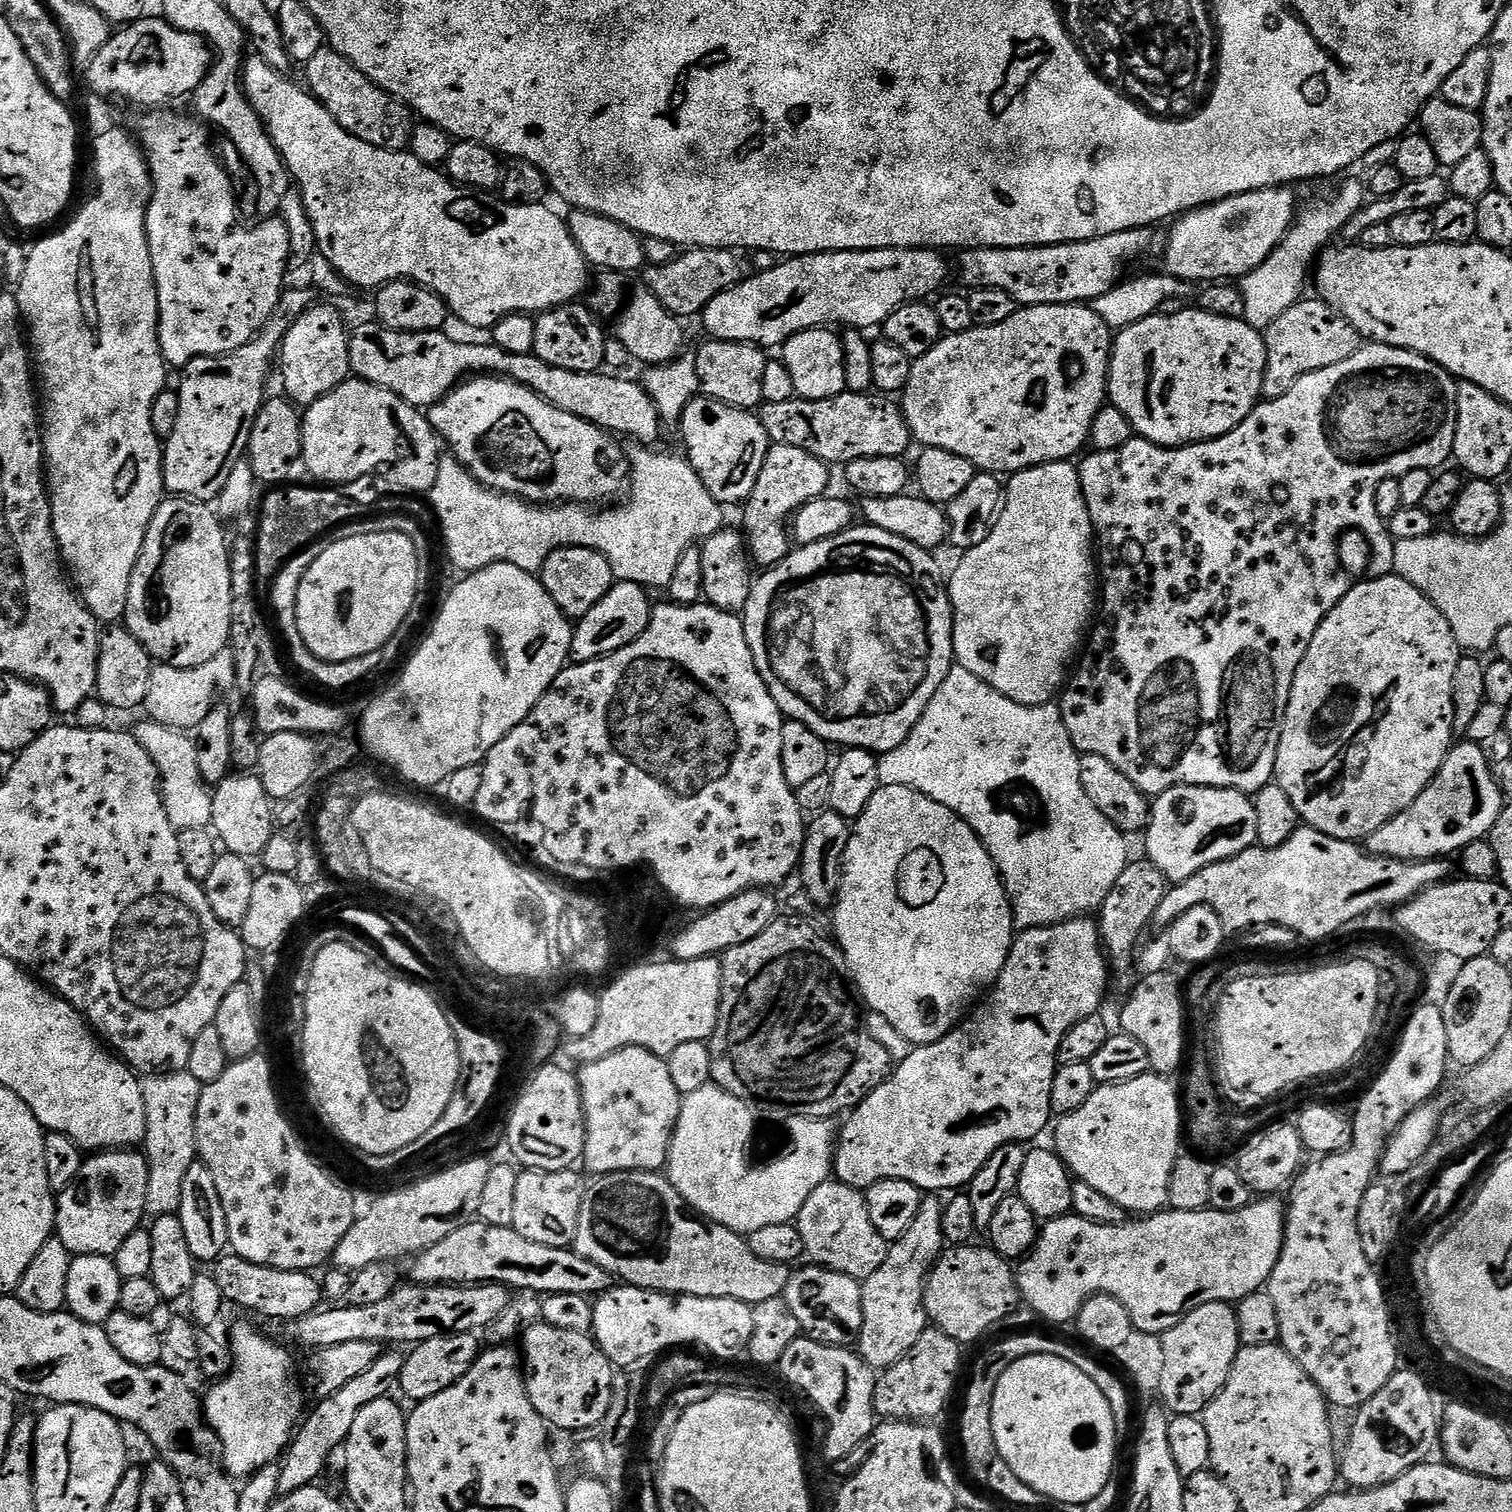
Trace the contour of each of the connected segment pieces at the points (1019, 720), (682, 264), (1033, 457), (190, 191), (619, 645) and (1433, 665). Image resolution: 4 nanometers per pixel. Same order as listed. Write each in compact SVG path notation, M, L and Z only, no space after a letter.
M954 666L950 670L950 674L946 674L942 686L938 686L934 698L930 698L922 718L916 723L914 730L910 730L910 734L902 742L902 746L883 753L879 757L878 778L883 786L906 786L918 790L922 794L926 794L926 798L934 798L934 802L938 802L949 808L954 814L958 814L958 818L962 818L966 822L966 826L970 826L970 830L974 830L974 834L982 842L982 846L986 846L994 866L1000 871L1008 901L1012 903L1012 919L1015 927L1020 930L1045 928L1051 924L1061 924L1067 920L1084 918L1095 913L1104 905L1106 894L1110 894L1114 882L1118 882L1118 874L1122 874L1122 870L1130 863L1130 855L1128 856L1129 837L1121 832L1117 824L1110 822L1110 818L1106 818L1106 814L1102 814L1102 810L1098 810L1098 806L1094 806L1094 802L1090 802L1090 798L1082 786L1080 758L1081 753L1076 751L1074 742L1064 725L1059 703L1049 702L1035 706L1019 704L998 694L998 690L994 690L989 684L982 682L982 678L970 674L970 670Z
M694 248L681 251L670 262L648 266L643 269L642 280L650 291L674 315L687 318L699 317L707 304L727 288L740 283L742 273L736 261L737 253L727 248Z
M1087 303L1061 306L1058 304L1033 304L1021 307L1006 322L998 326L973 326L968 332L945 335L924 356L913 359L910 378L902 393L902 411L913 441L924 448L950 450L950 454L962 454L980 472L1011 474L1040 464L1067 461L1083 444L1087 445L1092 433L1092 423L1100 408L1105 407L1108 394L1108 359L1112 356L1113 329L1098 318Z
M152 110L140 120L140 136L138 143L146 153L148 161L148 174L152 177L152 196L148 199L148 213L146 214L146 234L148 235L148 249L152 259L152 273L156 283L156 305L160 308L158 317L158 331L160 334L160 349L164 355L165 364L173 369L183 369L194 358L199 356L221 356L230 350L238 350L238 346L246 346L256 337L257 332L263 328L264 323L270 318L270 314L276 309L280 300L280 294L285 287L284 270L289 267L288 256L288 232L283 219L261 219L255 226L245 226L238 219L238 196L232 190L232 179L224 171L214 148L208 145L208 132L199 119L191 115L179 116L176 112L164 112L168 110Z
M621 580L613 583L608 593L584 616L575 621L572 629L571 659L577 664L597 660L599 656L609 656L611 652L622 650L634 642L646 630L652 617L653 601L648 601L649 589L634 582Z
M1389 574L1375 578L1364 578L1361 584L1353 583L1348 593L1341 598L1338 606L1326 614L1326 618L1318 626L1298 670L1294 674L1294 682L1290 686L1290 702L1286 706L1284 721L1280 724L1280 741L1278 742L1278 754L1276 755L1275 783L1286 790L1290 802L1294 802L1294 810L1298 810L1301 821L1307 827L1318 830L1322 834L1330 834L1330 838L1339 840L1363 841L1374 830L1378 830L1386 822L1390 822L1406 806L1426 790L1429 782L1436 777L1442 762L1448 757L1454 747L1454 670L1458 667L1462 655L1459 642L1454 638L1454 630L1450 630L1450 622L1410 582L1406 582L1401 576Z

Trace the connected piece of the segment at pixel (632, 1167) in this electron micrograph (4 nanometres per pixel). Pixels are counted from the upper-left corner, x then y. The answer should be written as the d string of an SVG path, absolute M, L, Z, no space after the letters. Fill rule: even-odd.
M619 1048L610 1053L606 1058L598 1058L598 1062L590 1062L579 1069L580 1097L584 1107L584 1125L586 1126L586 1138L584 1139L584 1155L582 1164L596 1176L605 1176L611 1172L660 1172L667 1165L668 1150L672 1145L672 1135L676 1129L676 1123L680 1117L680 1105L682 1097L678 1086L674 1086L674 1078L670 1078L670 1066L663 1056L656 1056L645 1048Z

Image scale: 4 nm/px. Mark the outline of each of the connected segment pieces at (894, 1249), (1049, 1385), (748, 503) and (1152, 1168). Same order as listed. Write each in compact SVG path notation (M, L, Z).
M928 1194L921 1199L918 1218L910 1222L910 1230L898 1240L891 1241L888 1257L874 1274L862 1284L862 1330L858 1341L858 1354L873 1370L889 1368L898 1362L918 1342L930 1321L924 1312L924 1283L932 1265L940 1259L946 1248L942 1234L944 1204L941 1197Z
M1027 1356L1010 1366L1002 1378L998 1378L998 1386L992 1399L992 1429L998 1456L1009 1464L1026 1484L1038 1491L1041 1497L1057 1500L1061 1506L1085 1504L1108 1484L1113 1483L1112 1467L1116 1464L1116 1427L1114 1414L1110 1410L1110 1402L1106 1402L1106 1394L1094 1386L1087 1374L1082 1374L1074 1362L1066 1362L1066 1358L1057 1356Z
M772 444L766 458L762 462L762 470L758 470L758 482L754 482L754 490L750 490L747 500L742 505L744 511L743 535L746 537L747 551L751 559L761 565L761 569L775 568L780 560L786 559L790 551L789 521L795 517L802 506L811 500L818 500L829 491L829 465L823 460L814 458L806 450L798 450L798 446Z
M1149 1070L1144 1075L1138 1078L1130 1078L1121 1084L1101 1084L1093 1090L1090 1098L1086 1098L1086 1103L1083 1106L1078 1106L1078 1110L1074 1110L1074 1114L1066 1114L1055 1121L1055 1124L1057 1124L1054 1151L1068 1167L1069 1173L1076 1180L1086 1182L1090 1186L1094 1186L1094 1190L1098 1190L1101 1194L1106 1194L1106 1198L1110 1198L1110 1202L1118 1202L1118 1206L1122 1206L1125 1213L1155 1214L1167 1205L1170 1174L1174 1170L1174 1162L1182 1154L1182 1148L1180 1148L1180 1140L1182 1144L1182 1096L1178 1091L1177 1085L1175 1088L1171 1082L1172 1080L1167 1075L1157 1075Z

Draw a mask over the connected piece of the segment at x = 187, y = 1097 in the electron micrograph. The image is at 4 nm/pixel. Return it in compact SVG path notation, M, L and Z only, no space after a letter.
M168 1070L149 1076L152 1077L142 1084L146 1106L146 1134L142 1148L148 1157L148 1193L144 1210L152 1218L175 1216L182 1202L182 1178L186 1178L186 1170L198 1160L196 1111L202 1086L187 1070Z

